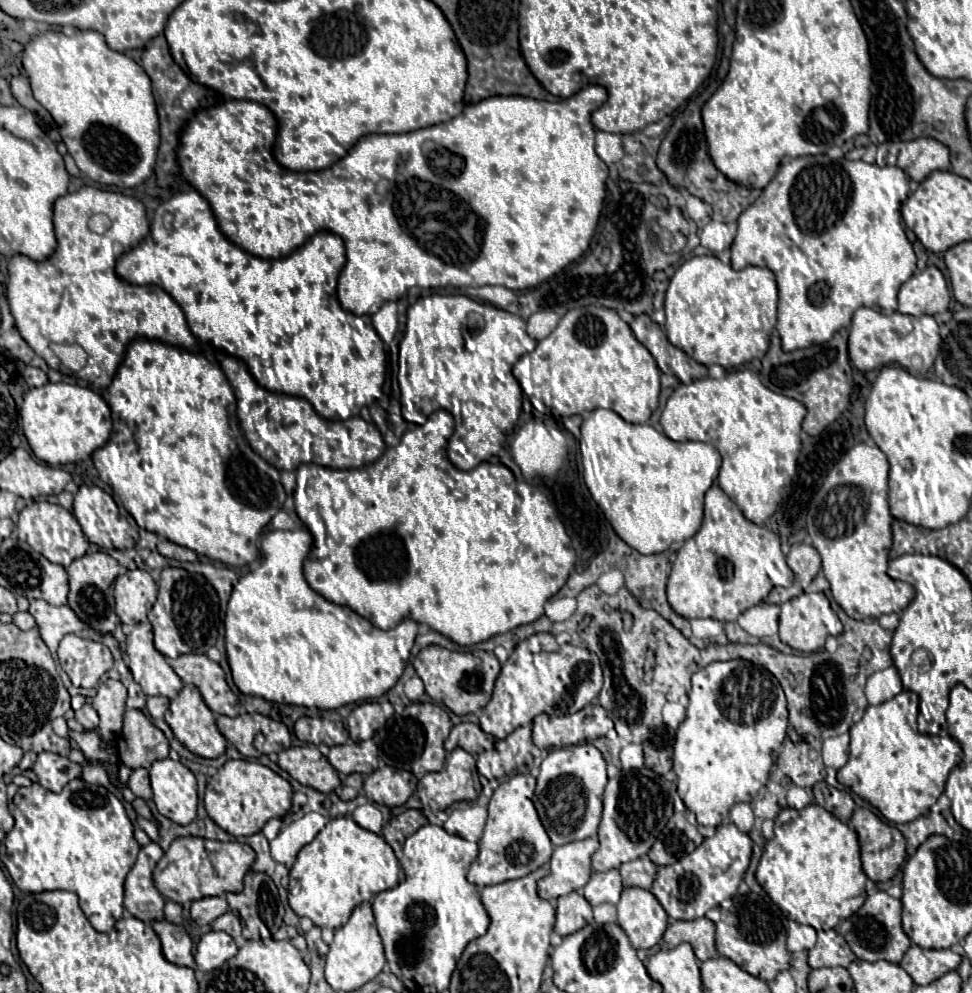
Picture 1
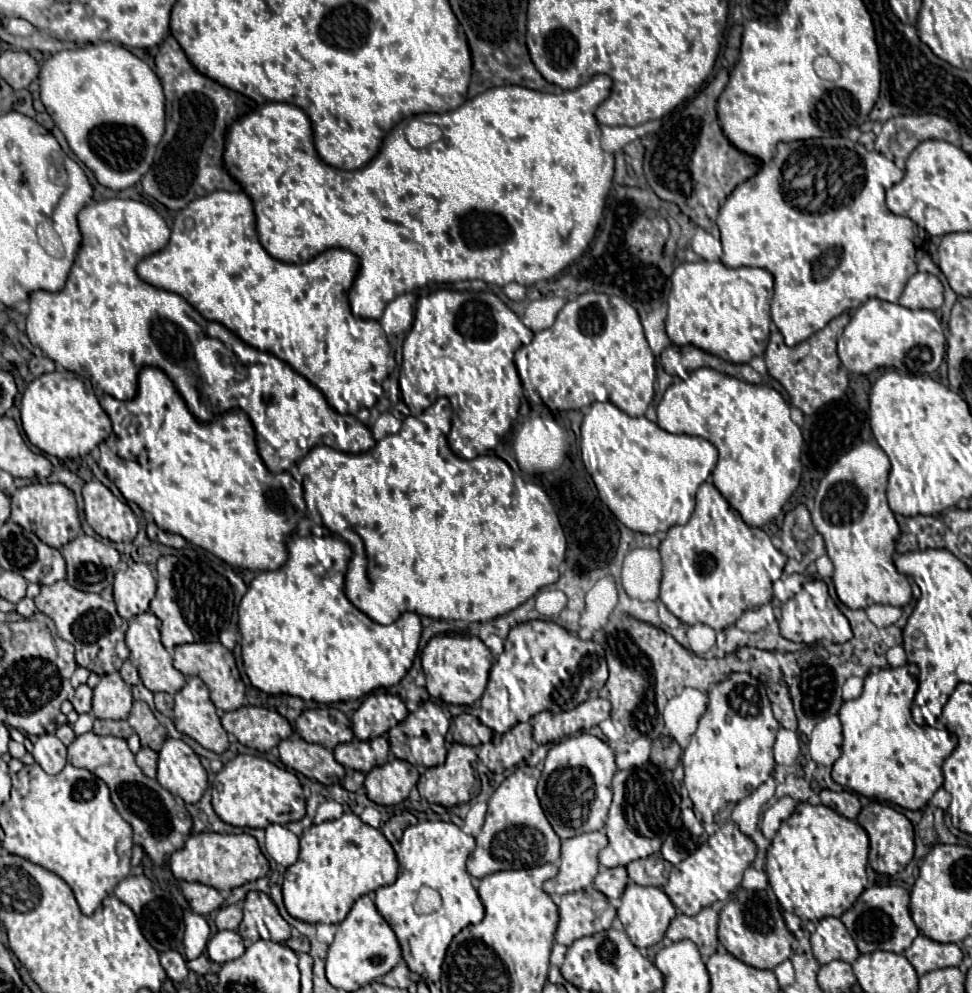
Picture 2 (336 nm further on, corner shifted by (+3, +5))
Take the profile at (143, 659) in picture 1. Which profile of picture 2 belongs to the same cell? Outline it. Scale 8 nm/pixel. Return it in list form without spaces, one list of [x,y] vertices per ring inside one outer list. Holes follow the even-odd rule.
[[[146,611],[130,621],[130,627],[126,631],[126,645],[130,649],[130,659],[138,667],[140,681],[146,685],[146,689],[150,689],[152,693],[164,691],[170,695],[174,695],[174,693],[178,693],[178,689],[182,689],[182,685],[186,683],[184,675],[178,669],[174,669],[170,653],[160,643],[160,621],[152,611]]]

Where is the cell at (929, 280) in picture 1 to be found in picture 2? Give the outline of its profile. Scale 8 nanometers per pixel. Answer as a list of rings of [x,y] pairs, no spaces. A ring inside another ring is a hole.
[[[916,273],[908,279],[900,303],[908,309],[940,309],[944,301],[944,287],[940,279],[932,273]]]

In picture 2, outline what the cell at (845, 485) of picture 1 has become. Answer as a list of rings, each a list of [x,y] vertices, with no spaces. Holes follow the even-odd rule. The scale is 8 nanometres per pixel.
[[[872,441],[858,443],[854,449],[850,449],[850,453],[844,453],[830,467],[830,471],[820,481],[816,497],[814,497],[812,523],[814,523],[816,531],[824,537],[828,557],[834,563],[832,581],[836,585],[838,599],[850,609],[866,609],[874,603],[904,607],[912,599],[912,589],[910,589],[908,577],[898,573],[898,569],[894,567],[894,561],[892,561],[894,547],[900,537],[900,527],[886,501],[888,473],[890,473],[890,461],[888,461],[886,453],[882,453],[882,449],[878,449],[878,445]]]

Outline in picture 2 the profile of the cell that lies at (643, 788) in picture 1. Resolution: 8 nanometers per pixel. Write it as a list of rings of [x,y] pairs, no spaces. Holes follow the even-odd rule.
[[[646,763],[642,767],[618,771],[612,781],[612,793],[614,799],[606,821],[608,847],[600,851],[600,863],[604,867],[618,867],[658,853],[662,841],[668,837],[670,829],[680,817],[680,807],[670,795],[670,783],[662,769]]]

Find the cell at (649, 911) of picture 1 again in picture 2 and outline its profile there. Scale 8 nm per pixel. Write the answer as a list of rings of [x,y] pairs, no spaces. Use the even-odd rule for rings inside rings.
[[[632,881],[626,887],[626,891],[622,895],[622,905],[618,909],[618,919],[622,921],[626,935],[630,937],[630,941],[636,947],[650,947],[650,945],[656,945],[658,941],[662,941],[674,915],[676,915],[676,907],[672,905],[668,895],[660,887],[642,887]]]

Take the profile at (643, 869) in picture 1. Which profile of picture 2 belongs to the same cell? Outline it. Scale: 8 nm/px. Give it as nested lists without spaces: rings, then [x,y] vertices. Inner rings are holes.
[[[632,861],[626,869],[628,869],[628,875],[634,883],[638,883],[638,885],[658,885],[658,881],[644,871],[642,861]]]

